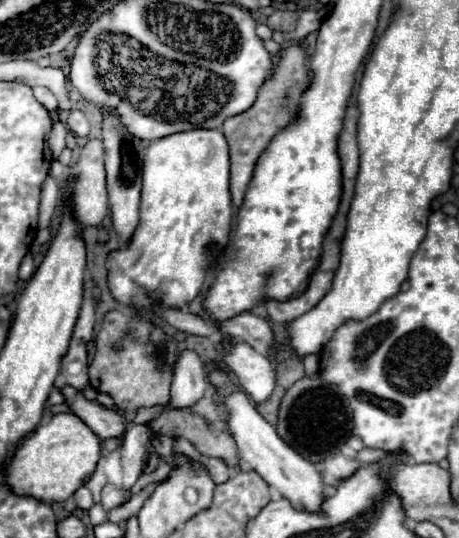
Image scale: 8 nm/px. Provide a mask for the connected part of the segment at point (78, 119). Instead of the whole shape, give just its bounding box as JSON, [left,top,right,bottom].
[67,110,89,136]

